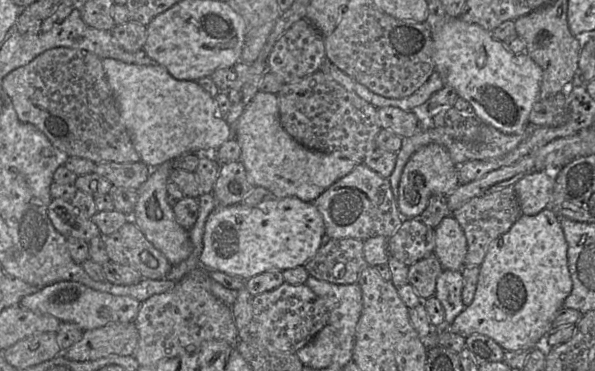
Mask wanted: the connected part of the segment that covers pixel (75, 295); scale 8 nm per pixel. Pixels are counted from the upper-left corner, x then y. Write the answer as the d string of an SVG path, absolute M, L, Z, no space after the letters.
M60 281L23 297L19 305L35 313L51 315L61 323L74 323L86 331L101 328L109 323L133 322L141 302L129 296L94 290L78 282Z

